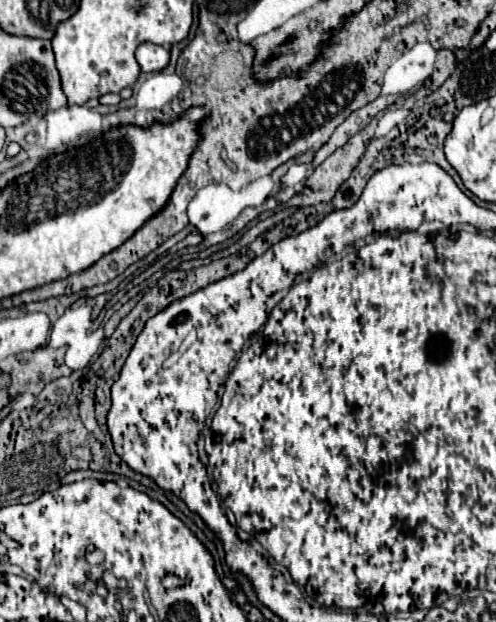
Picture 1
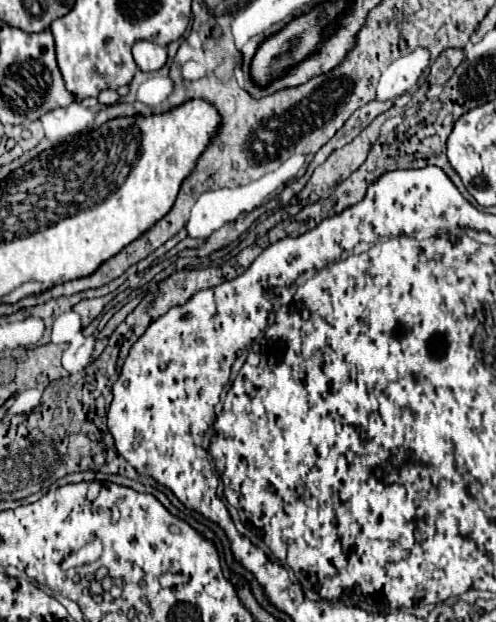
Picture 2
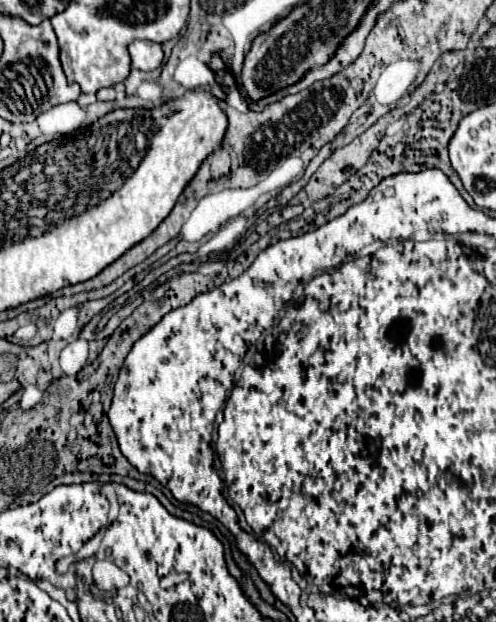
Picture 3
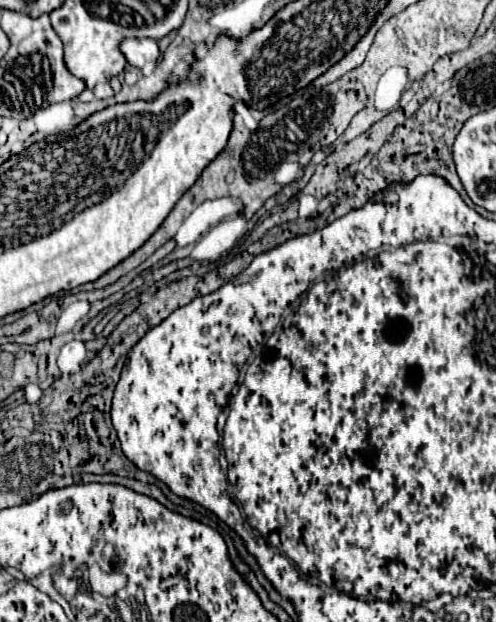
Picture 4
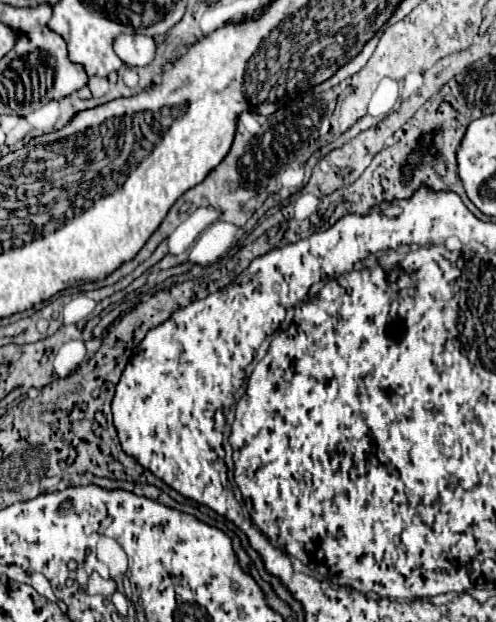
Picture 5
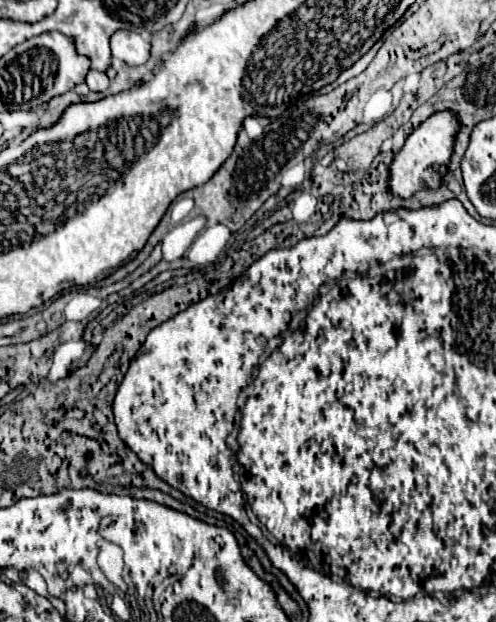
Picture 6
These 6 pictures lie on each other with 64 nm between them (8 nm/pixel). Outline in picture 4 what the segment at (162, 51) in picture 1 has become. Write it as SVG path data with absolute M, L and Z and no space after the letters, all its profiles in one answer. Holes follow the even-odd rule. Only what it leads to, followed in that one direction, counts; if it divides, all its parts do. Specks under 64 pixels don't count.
M124 38L120 42L120 52L124 52L126 62L134 68L144 68L160 58L158 44L152 38Z

